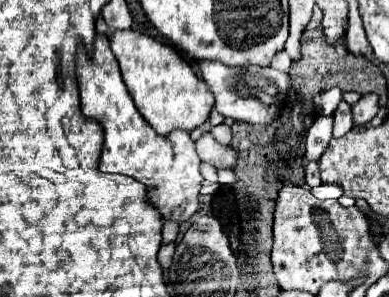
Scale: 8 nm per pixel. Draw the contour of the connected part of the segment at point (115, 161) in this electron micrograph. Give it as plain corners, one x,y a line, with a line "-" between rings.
101,33
95,35
93,53
89,55
79,41
75,57
75,77
81,93
81,111
87,119
95,119
103,127
103,151
99,167
105,173
123,173
143,181
151,189
151,201
157,205
163,219
177,223
189,219
197,211
197,195
203,183
199,173
201,159
195,153
195,143
185,131
171,131
159,137
137,111
119,73
117,59
111,53
109,39

